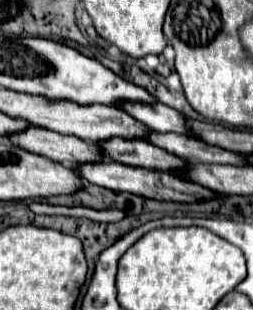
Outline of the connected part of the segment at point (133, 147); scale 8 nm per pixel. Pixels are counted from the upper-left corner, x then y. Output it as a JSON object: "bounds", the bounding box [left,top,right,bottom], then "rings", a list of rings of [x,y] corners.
{"bounds":[99,139,187,171],"rings":[[[111,139],[111,141],[99,141],[99,145],[103,145],[103,153],[107,153],[107,159],[131,167],[171,171],[171,169],[183,169],[187,163],[147,141]]]}

